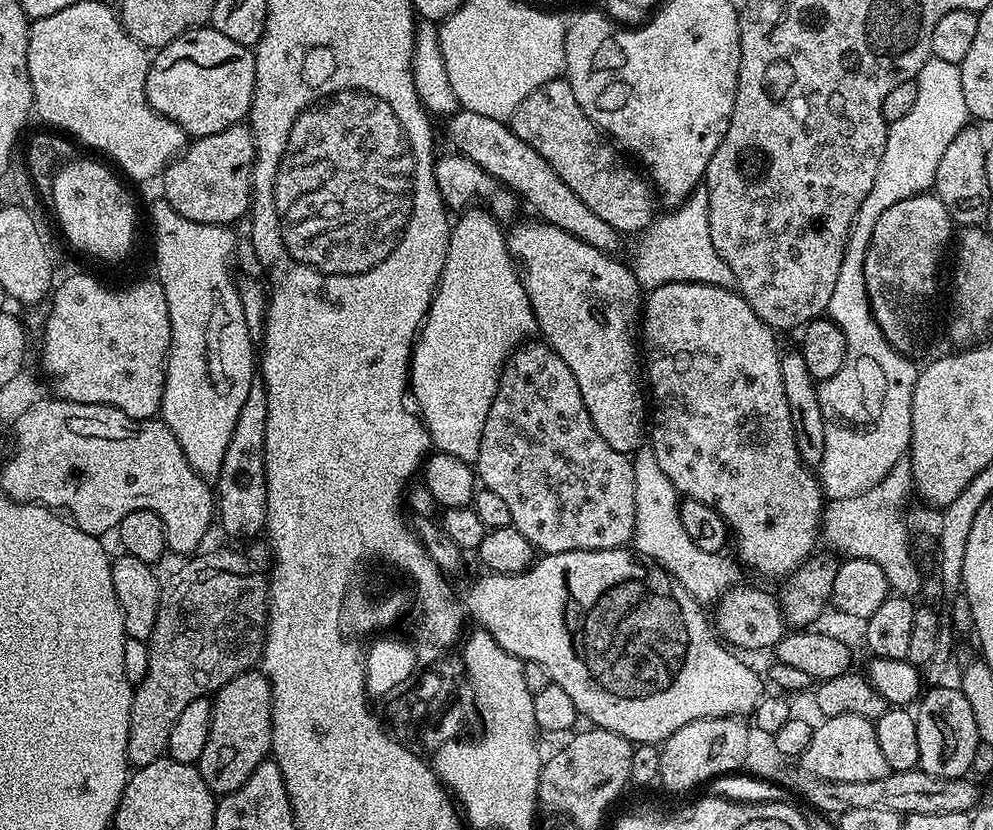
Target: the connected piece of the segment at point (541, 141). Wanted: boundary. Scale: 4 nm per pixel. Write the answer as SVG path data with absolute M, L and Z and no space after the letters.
M557 78L538 86L538 90L534 90L530 98L525 98L518 110L514 110L510 117L510 126L514 134L522 138L522 142L530 142L530 146L534 146L534 150L538 150L538 154L542 154L542 158L546 158L546 162L554 166L562 182L566 182L566 186L570 186L570 190L574 190L574 194L578 194L578 198L582 198L582 202L586 202L586 206L590 206L590 210L594 210L594 214L598 214L602 222L610 222L610 226L614 226L622 234L643 233L653 223L658 212L653 185L643 175L640 177L620 157L621 149L600 131L600 127L588 117L582 106L578 106L578 98L574 98L574 90L568 85L567 79Z

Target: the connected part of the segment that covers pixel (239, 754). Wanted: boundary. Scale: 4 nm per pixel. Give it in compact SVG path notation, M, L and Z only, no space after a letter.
M260 670L238 674L211 697L212 717L210 734L202 750L198 767L206 786L217 797L229 796L254 774L262 761L269 759L272 750L272 687Z

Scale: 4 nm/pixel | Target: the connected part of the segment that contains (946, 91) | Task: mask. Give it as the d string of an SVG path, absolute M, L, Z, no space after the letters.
M929 58L916 75L915 81L916 97L910 114L906 114L906 118L898 118L898 122L888 126L886 150L882 154L882 162L878 162L874 186L870 186L870 194L866 194L862 206L858 206L858 214L848 235L842 266L838 270L838 282L834 286L834 294L830 294L828 303L827 315L840 327L846 338L846 358L842 362L842 370L838 370L834 378L819 381L816 389L826 426L826 446L822 450L822 462L818 465L818 479L828 500L857 496L870 490L870 486L882 482L882 478L890 474L894 462L905 459L912 442L912 399L918 368L907 360L909 357L905 353L892 346L879 329L867 296L863 263L866 262L874 222L878 221L878 218L894 203L920 193L927 193L935 185L938 162L942 162L946 146L950 146L956 135L970 124L966 94L962 94L962 74L959 64Z

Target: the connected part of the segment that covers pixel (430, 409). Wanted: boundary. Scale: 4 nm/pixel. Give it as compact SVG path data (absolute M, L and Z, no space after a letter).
M480 206L461 211L459 216L460 221L457 224L455 221L448 233L448 253L432 305L412 345L410 396L416 399L415 407L424 421L429 441L441 452L472 462L480 449L480 435L496 397L504 365L508 363L508 357L531 337L528 335L537 331L537 327L530 298L522 286L520 273L516 271L516 262L508 253L501 221Z

